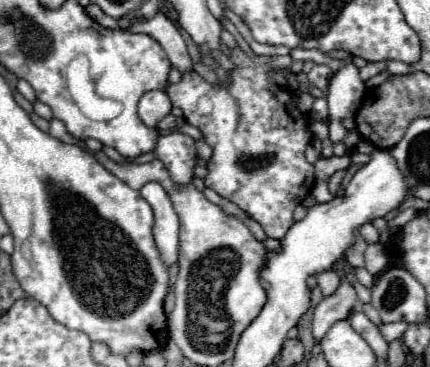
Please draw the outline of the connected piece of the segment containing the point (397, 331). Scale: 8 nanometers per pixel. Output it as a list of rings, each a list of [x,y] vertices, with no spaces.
[[[393,322],[393,324],[383,324],[383,326],[381,326],[383,338],[385,338],[387,342],[393,342],[393,340],[397,340],[397,338],[401,338],[401,336],[405,334],[407,326],[409,326],[407,322]]]

